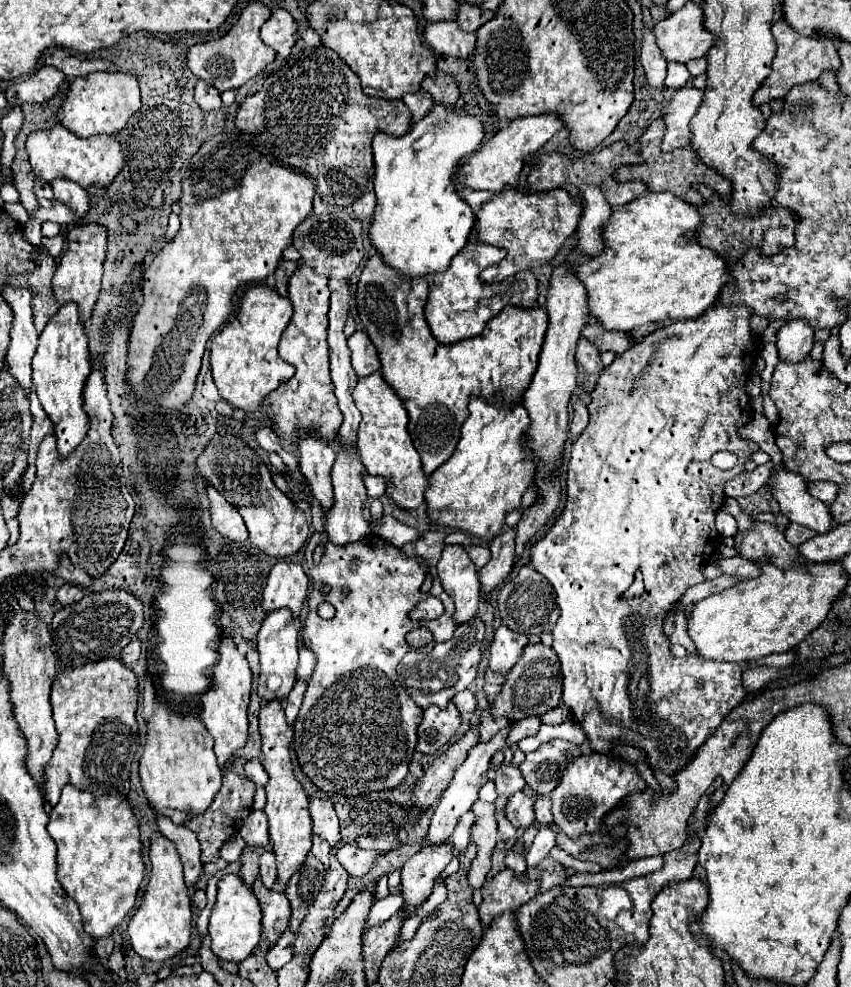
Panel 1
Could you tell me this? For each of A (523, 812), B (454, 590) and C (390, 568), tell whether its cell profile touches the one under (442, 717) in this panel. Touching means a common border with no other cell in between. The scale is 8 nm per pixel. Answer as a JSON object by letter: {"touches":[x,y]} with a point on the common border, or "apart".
{"A":"apart","B":"apart","C":{"touches":[416,730]}}

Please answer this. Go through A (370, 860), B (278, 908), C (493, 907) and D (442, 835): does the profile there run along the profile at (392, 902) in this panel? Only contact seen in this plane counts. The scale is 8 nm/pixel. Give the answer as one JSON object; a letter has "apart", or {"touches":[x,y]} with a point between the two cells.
{"A":"apart","B":"apart","C":"apart","D":"apart"}

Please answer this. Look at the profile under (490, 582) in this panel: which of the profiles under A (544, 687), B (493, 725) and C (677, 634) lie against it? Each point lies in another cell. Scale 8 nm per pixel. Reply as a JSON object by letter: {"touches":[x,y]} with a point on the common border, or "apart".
{"A":"apart","B":"apart","C":"apart"}

